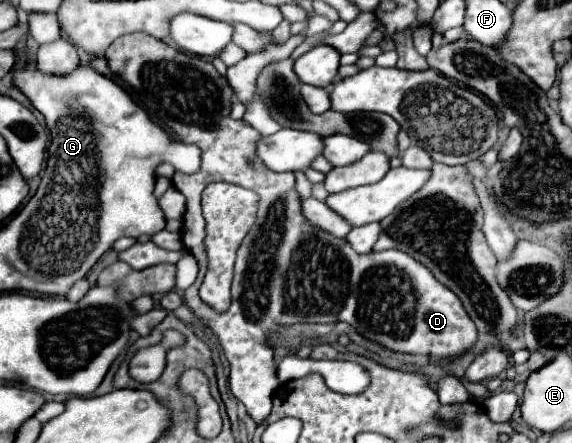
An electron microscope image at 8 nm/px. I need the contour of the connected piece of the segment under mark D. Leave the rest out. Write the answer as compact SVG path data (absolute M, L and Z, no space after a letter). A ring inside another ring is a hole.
M132 33L116 39L106 49L106 59L110 71L120 75L134 89L134 93L138 95L148 113L152 113L156 119L168 125L182 143L196 143L202 149L202 167L198 173L184 175L176 171L172 177L174 187L186 197L186 213L182 219L182 241L200 265L198 279L192 287L184 291L184 299L186 305L196 313L196 317L200 317L218 335L224 355L230 363L228 381L232 387L232 395L246 405L250 417L256 423L262 423L264 417L268 417L272 409L272 395L280 385L274 367L274 351L266 343L268 333L280 325L302 323L302 321L312 321L312 323L346 321L352 327L356 327L364 337L388 349L404 353L434 353L438 357L462 355L476 343L476 325L464 311L460 299L446 285L436 281L436 277L422 263L412 259L408 253L398 249L386 249L380 253L372 251L368 255L360 255L350 247L346 239L336 239L334 235L322 229L310 227L300 209L302 205L300 195L294 189L296 181L294 173L276 173L260 161L260 157L256 155L256 143L262 139L262 135L248 121L230 119L232 87L214 69L210 61L200 57L188 57L186 53L180 53L162 41L148 37L146 33ZM214 181L234 183L244 189L252 189L260 195L258 219L252 231L246 235L242 247L238 249L236 271L232 281L232 305L224 313L214 311L198 295L208 265L204 249L206 221L202 214L201 195L204 187Z

